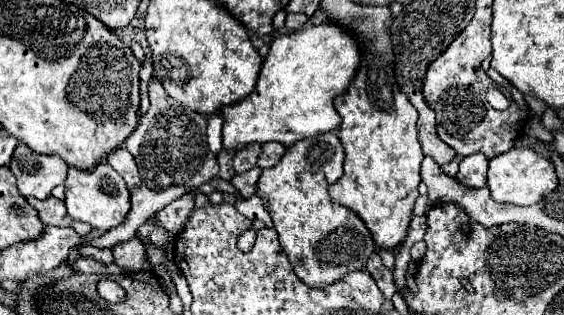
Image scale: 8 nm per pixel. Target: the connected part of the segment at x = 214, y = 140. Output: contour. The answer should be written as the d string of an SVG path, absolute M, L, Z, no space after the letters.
M209 115L207 117L207 135L209 135L209 149L213 151L213 155L219 155L219 151L223 149L221 147L221 125L223 125L223 119L219 115Z

